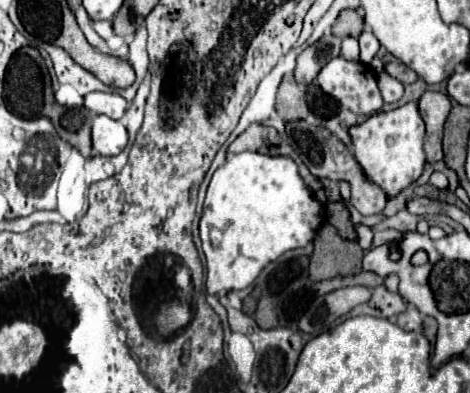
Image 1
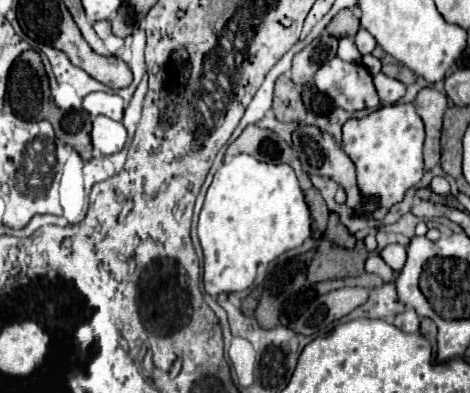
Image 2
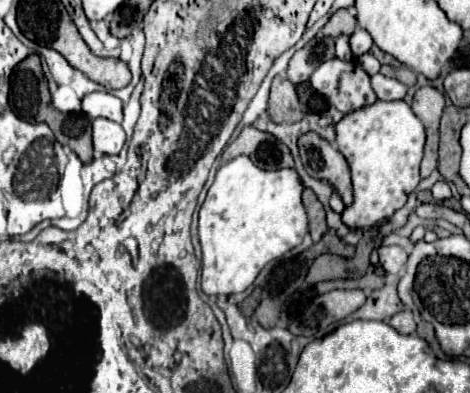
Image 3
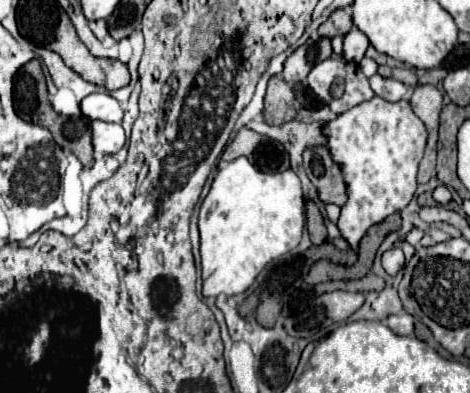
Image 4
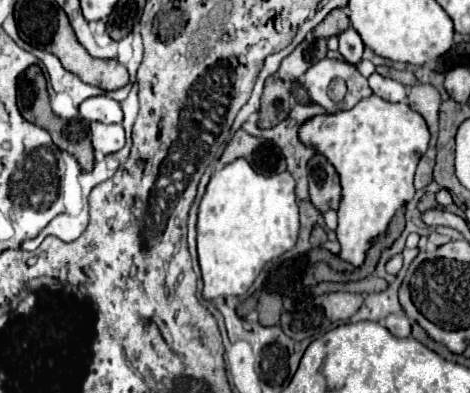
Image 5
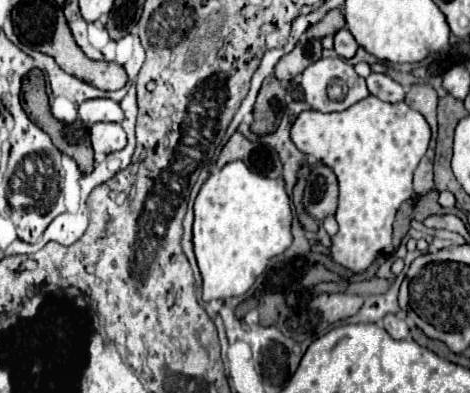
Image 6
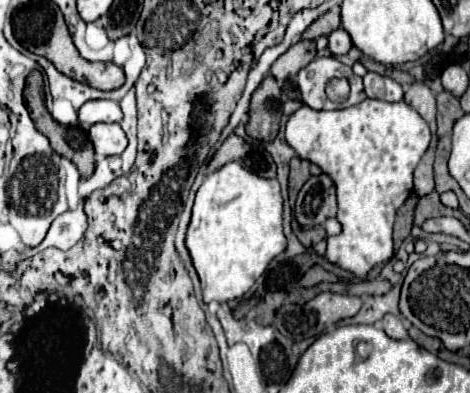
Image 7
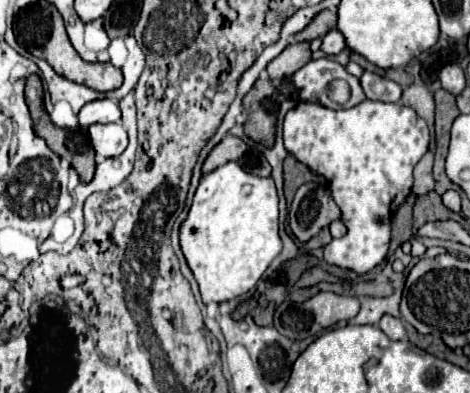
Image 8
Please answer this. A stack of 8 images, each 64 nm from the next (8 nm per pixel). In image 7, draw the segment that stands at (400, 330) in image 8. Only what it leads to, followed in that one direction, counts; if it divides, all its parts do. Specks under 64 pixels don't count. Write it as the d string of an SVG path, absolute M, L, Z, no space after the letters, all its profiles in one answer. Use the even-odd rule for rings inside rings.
M394 314L384 316L384 318L380 320L380 326L382 326L382 330L384 330L390 338L394 338L394 340L404 340L404 338L408 338L408 332L406 332L402 320L400 320L398 316L394 316Z

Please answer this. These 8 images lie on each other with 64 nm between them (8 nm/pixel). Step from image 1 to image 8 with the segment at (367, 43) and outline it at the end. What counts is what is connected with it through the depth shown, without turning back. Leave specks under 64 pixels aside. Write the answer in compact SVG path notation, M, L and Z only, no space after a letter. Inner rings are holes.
M330 30L330 32L324 36L320 48L322 48L322 52L324 52L326 56L334 56L334 54L338 54L338 52L342 52L342 50L346 48L344 36L342 36L338 30Z

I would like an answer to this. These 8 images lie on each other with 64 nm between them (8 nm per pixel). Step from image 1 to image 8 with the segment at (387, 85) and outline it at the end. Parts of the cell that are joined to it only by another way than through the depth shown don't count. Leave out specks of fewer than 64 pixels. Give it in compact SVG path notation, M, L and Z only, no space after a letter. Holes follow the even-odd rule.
M364 72L362 78L360 78L360 84L364 88L366 98L370 98L370 100L398 102L400 96L402 96L402 88L396 82L382 78L378 74L372 74L372 72Z

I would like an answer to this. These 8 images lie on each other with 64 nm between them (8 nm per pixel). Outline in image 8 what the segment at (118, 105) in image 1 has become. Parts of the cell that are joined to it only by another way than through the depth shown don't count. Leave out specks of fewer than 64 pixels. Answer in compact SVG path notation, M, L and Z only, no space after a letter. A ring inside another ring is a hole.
M94 100L92 104L86 104L78 112L80 128L88 128L92 124L108 124L108 122L120 122L120 108L114 100Z

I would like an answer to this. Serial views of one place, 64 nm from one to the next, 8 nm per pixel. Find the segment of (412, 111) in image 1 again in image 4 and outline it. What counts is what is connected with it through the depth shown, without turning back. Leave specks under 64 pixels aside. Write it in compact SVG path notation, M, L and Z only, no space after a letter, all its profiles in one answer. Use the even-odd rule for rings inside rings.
M380 96L324 122L322 134L332 160L340 166L348 200L342 206L338 230L348 246L358 252L360 240L374 224L408 206L416 192L416 170L422 160L428 132L406 100L386 102Z

